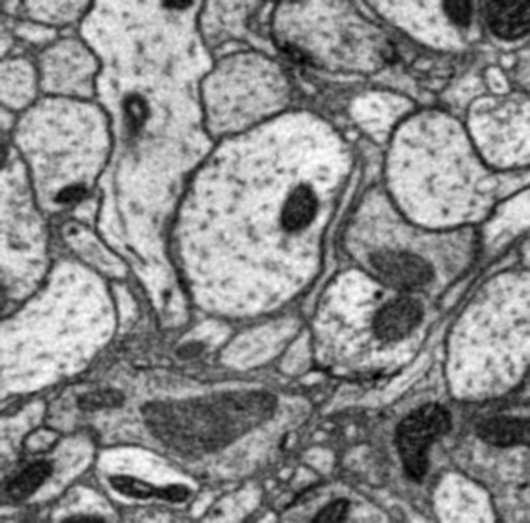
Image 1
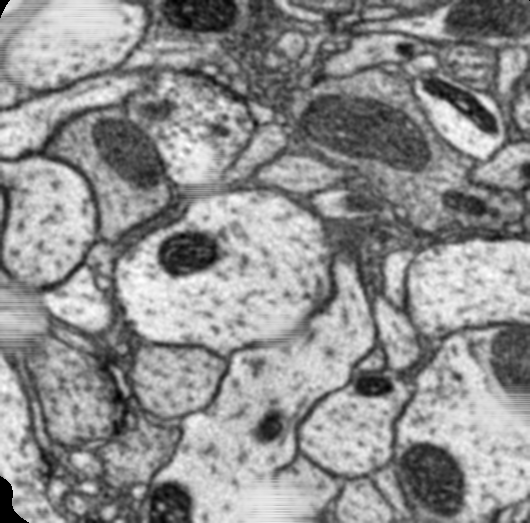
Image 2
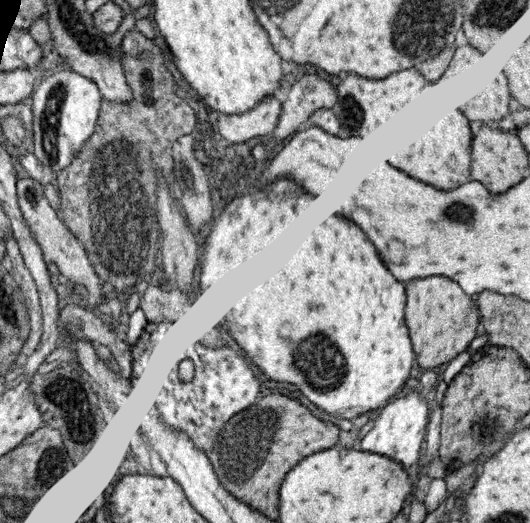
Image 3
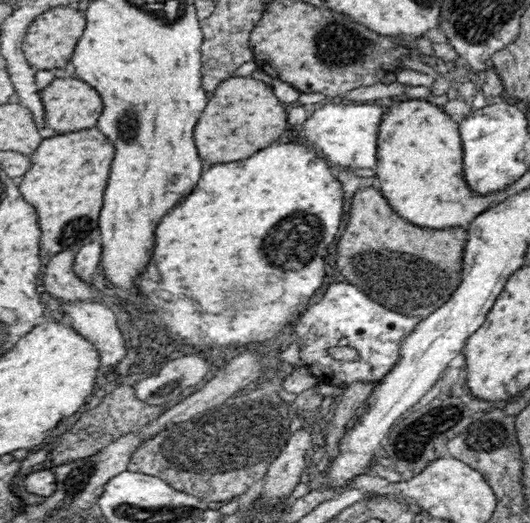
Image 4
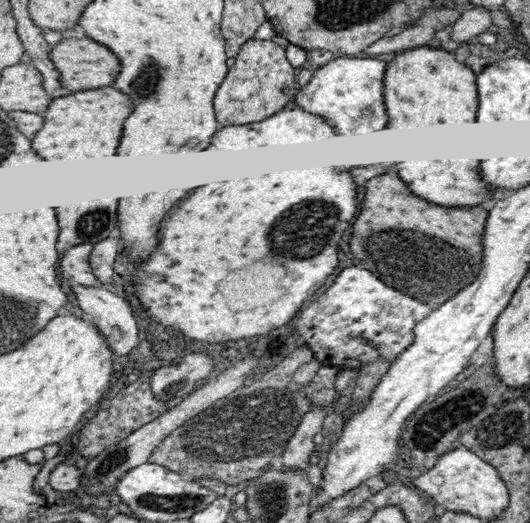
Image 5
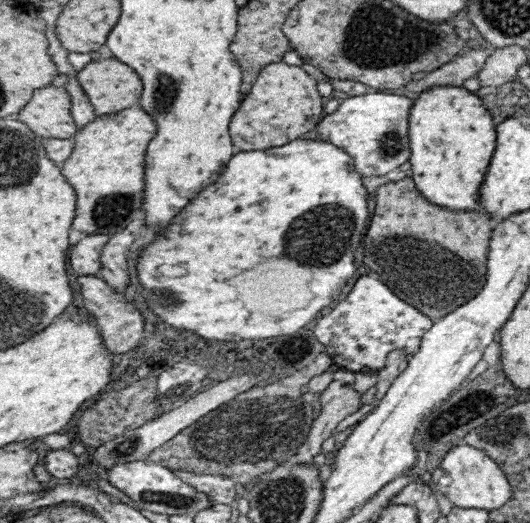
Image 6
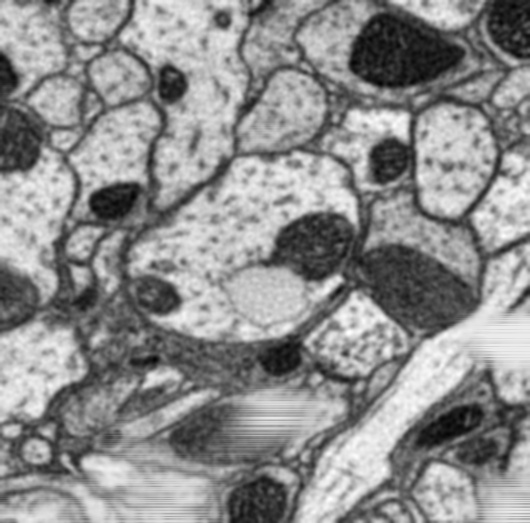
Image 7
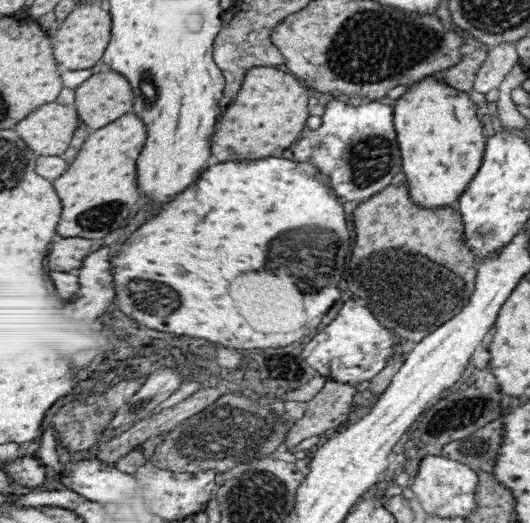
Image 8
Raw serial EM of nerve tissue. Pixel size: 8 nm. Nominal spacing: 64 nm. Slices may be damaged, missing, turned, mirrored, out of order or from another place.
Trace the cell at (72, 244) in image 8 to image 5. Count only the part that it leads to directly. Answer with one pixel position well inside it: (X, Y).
(76, 266)

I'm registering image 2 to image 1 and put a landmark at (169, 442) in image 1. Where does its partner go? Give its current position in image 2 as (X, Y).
(414, 130)

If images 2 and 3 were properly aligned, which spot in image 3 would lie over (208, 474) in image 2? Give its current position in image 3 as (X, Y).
(517, 253)

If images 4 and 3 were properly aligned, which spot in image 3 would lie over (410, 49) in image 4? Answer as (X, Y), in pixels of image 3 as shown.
(463, 497)

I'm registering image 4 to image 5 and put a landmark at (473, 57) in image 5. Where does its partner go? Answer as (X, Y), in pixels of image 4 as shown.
(458, 108)

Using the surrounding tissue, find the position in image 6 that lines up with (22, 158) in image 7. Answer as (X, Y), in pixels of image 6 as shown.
(19, 171)

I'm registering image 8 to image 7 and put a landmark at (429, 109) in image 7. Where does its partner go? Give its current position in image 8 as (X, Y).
(410, 100)

